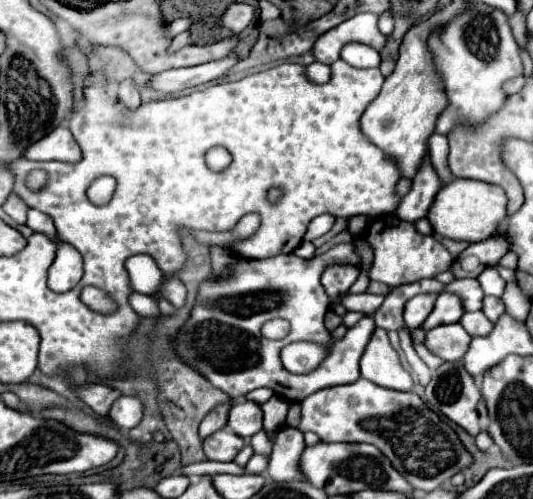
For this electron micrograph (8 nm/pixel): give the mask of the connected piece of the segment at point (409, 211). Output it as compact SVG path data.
M425 159L423 167L413 179L413 189L403 197L401 207L397 207L397 215L411 223L427 217L427 211L439 189L441 189L441 181L435 169L431 167L429 159Z

